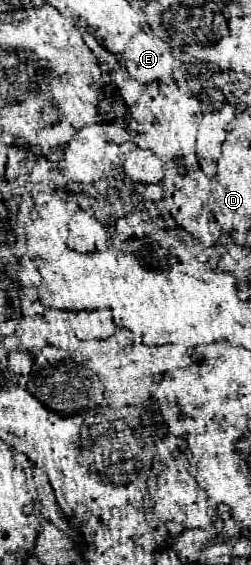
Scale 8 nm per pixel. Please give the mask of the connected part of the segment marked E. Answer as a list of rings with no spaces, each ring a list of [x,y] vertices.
[[[139,30],[133,40],[129,40],[121,58],[129,74],[141,86],[153,80],[169,80],[177,66],[177,60],[171,56],[171,48],[147,30]]]

